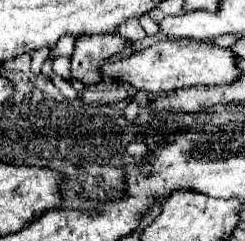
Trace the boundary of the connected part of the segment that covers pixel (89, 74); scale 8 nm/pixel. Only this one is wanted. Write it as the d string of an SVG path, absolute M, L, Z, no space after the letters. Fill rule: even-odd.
M116 34L78 38L76 50L72 54L70 80L80 80L86 86L102 82L100 66L106 60L110 60L118 50L122 50L124 44L126 44L126 40Z

